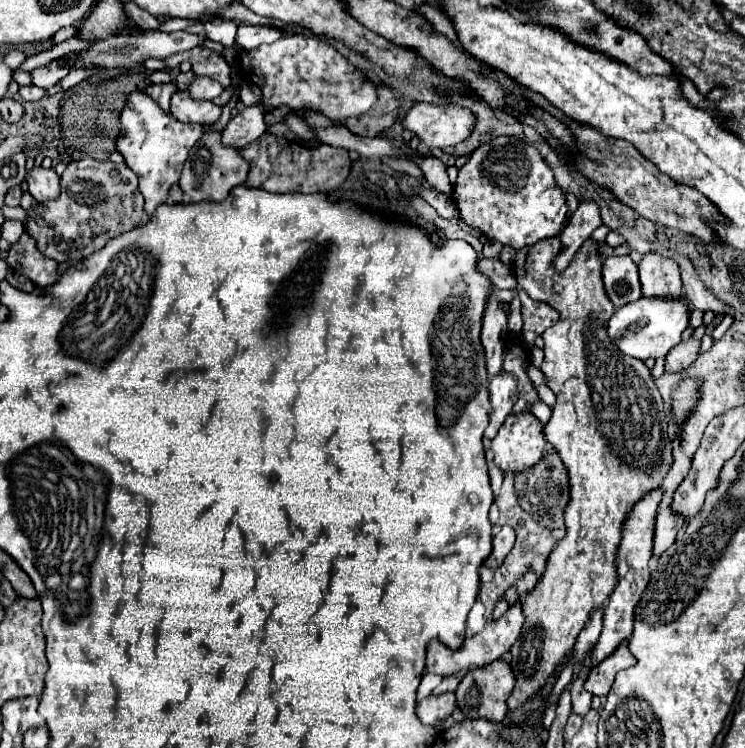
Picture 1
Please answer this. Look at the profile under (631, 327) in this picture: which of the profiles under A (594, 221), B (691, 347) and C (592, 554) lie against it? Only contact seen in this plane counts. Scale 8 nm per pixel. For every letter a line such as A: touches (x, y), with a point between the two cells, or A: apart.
A: apart
B: touches (671, 348)
C: touches (615, 344)

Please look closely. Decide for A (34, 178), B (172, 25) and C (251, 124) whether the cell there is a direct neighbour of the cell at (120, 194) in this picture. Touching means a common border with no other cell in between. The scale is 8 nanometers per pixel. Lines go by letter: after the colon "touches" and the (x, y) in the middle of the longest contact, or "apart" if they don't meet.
A: touches (57, 196)
B: apart
C: apart

